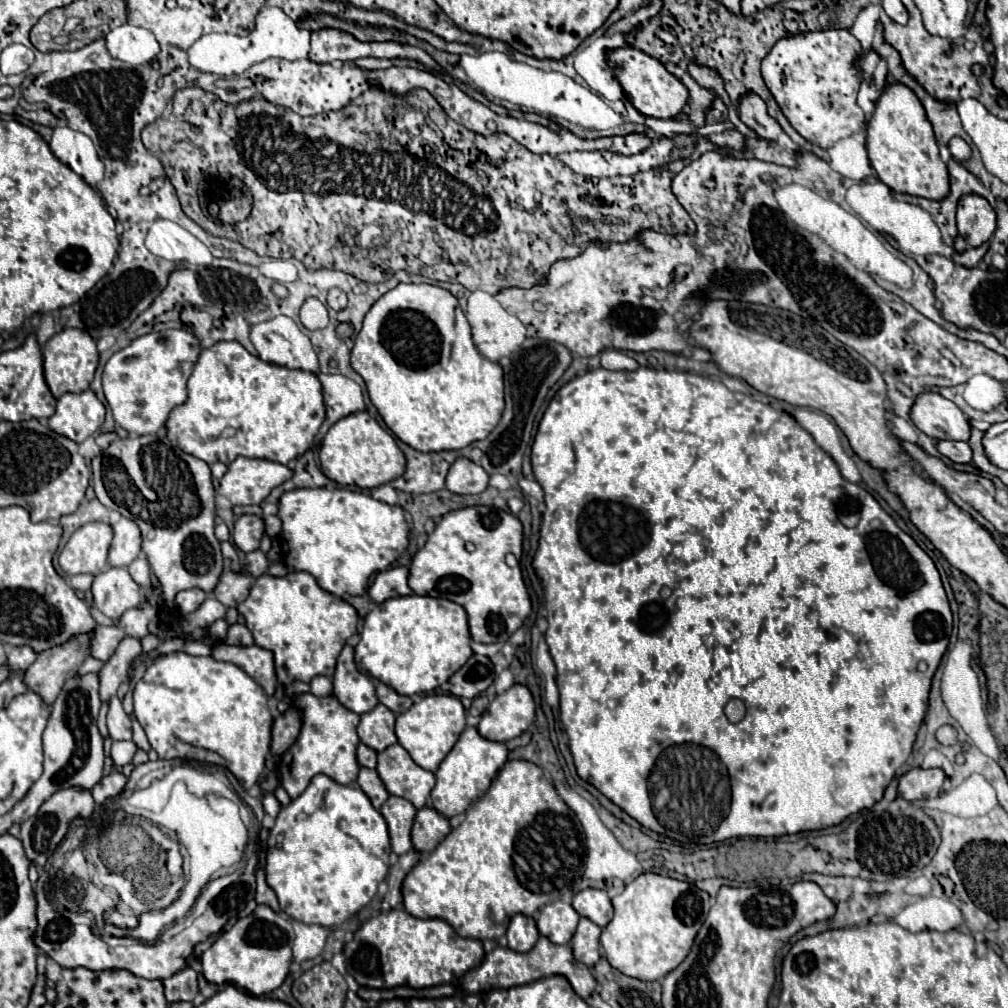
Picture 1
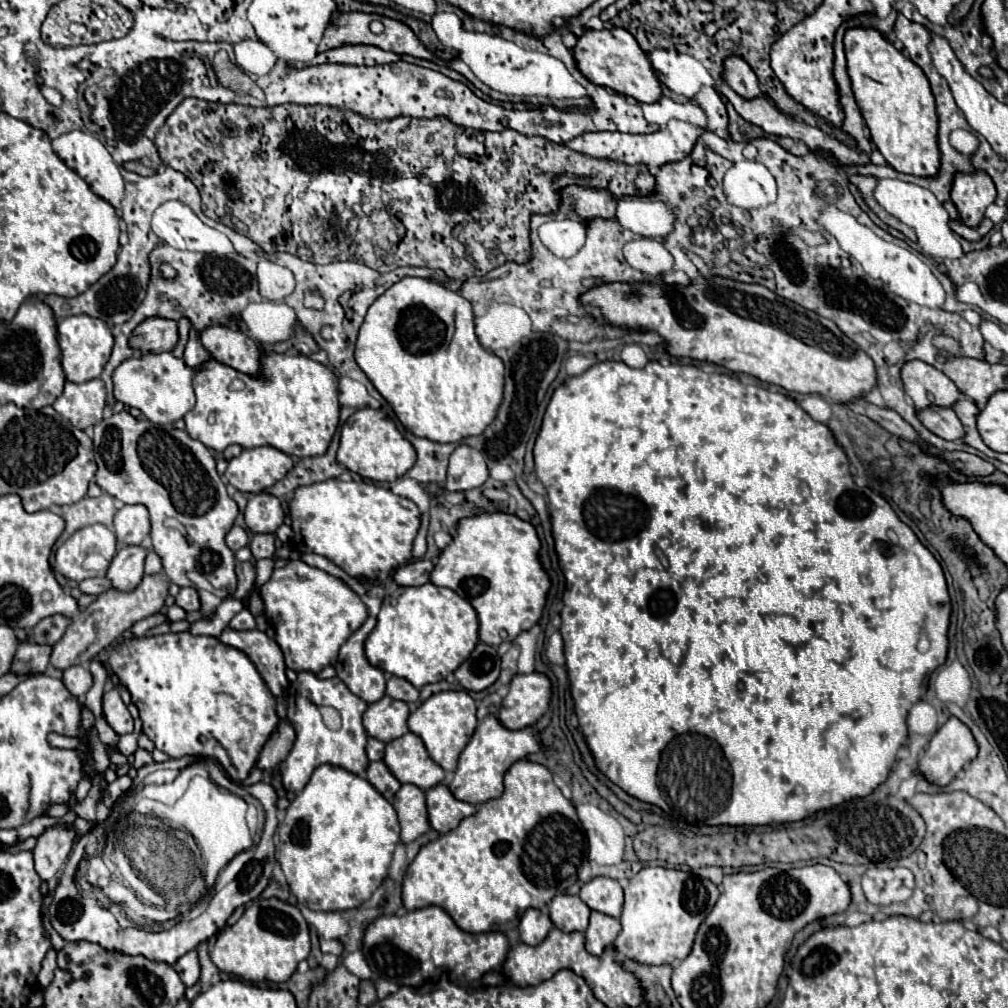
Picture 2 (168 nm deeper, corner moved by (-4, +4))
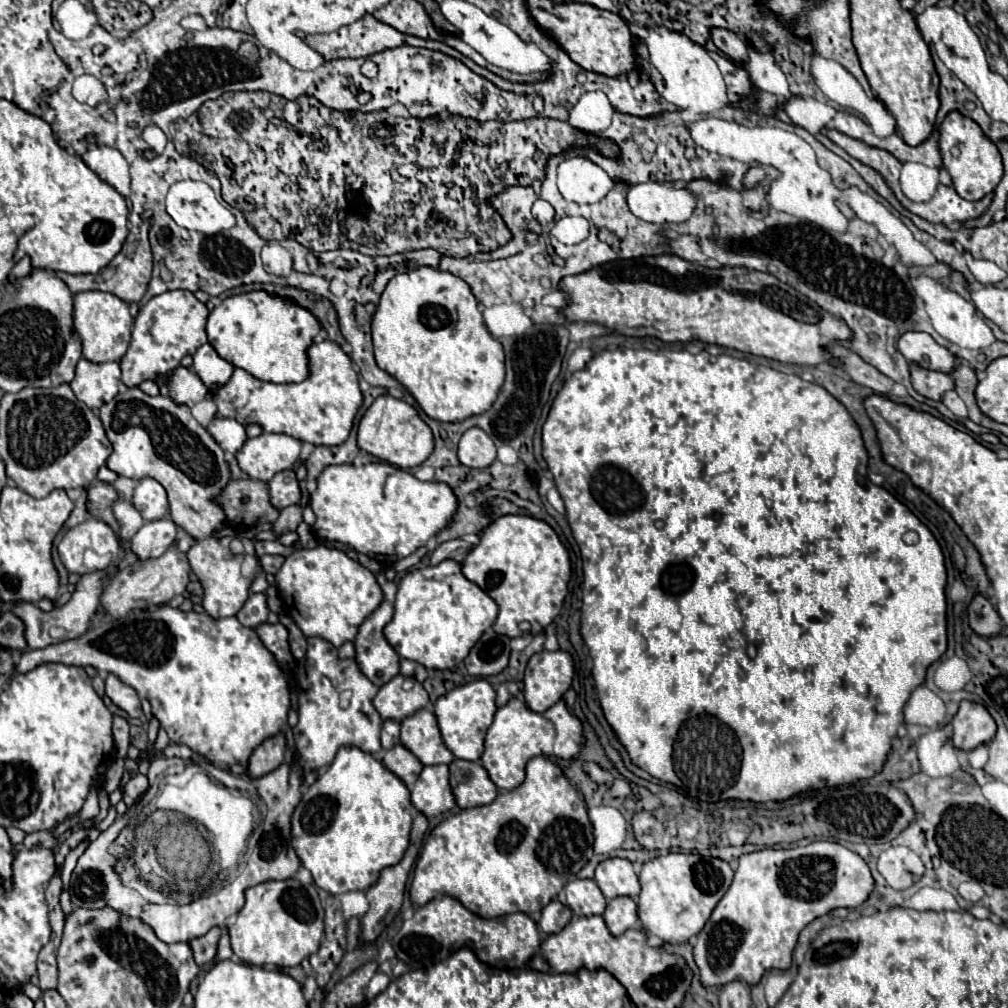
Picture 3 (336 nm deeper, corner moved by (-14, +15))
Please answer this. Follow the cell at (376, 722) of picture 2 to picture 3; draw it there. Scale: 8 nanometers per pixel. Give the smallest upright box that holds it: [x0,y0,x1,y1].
[373,675,429,721]

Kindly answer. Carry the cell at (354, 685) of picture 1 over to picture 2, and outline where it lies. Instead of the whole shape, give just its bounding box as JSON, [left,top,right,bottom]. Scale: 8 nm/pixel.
[335,616,385,704]

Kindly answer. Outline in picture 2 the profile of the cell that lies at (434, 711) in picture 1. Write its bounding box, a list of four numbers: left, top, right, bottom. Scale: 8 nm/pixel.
[409,690,477,772]

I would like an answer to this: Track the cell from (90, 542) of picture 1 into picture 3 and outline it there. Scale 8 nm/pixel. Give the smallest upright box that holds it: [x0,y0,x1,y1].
[59,519,119,575]

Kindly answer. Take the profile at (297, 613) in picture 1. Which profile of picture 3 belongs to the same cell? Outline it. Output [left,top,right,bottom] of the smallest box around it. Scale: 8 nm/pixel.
[275,545,383,649]

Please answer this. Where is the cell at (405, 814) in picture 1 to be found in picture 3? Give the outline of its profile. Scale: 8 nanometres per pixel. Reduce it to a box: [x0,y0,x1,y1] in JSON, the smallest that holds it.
[411,765,455,819]

